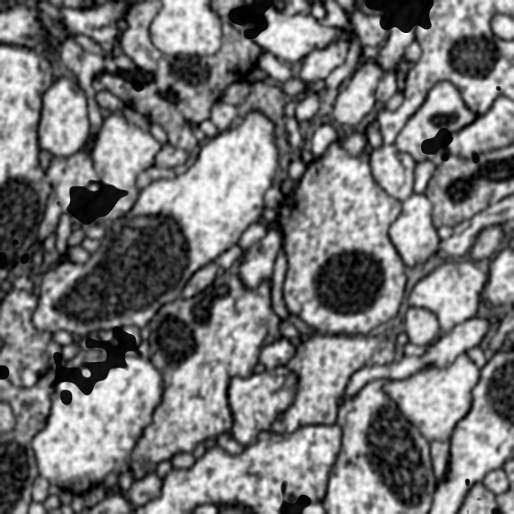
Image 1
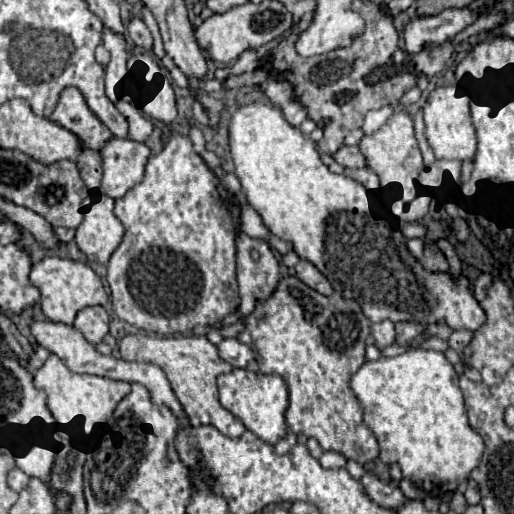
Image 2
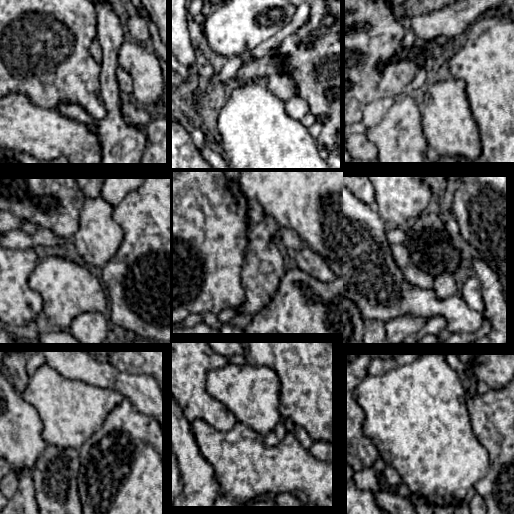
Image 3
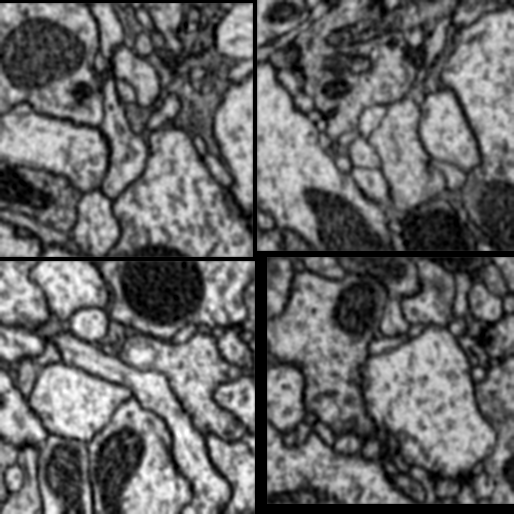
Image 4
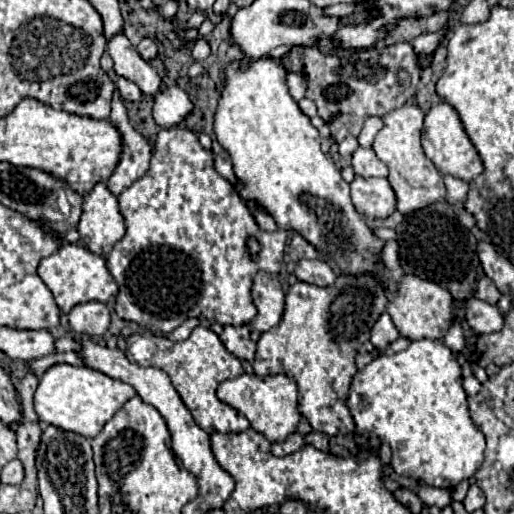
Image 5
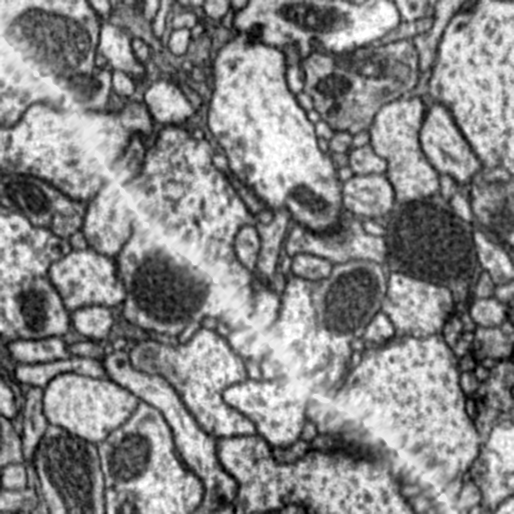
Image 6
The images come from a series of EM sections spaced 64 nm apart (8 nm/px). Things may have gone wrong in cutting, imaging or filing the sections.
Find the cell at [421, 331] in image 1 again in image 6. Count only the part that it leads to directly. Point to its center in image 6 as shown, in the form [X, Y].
[94, 323]

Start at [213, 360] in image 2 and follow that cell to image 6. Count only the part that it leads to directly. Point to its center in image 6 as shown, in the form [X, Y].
[200, 370]

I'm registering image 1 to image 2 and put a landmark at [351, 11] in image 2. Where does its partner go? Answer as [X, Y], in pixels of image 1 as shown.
[162, 11]

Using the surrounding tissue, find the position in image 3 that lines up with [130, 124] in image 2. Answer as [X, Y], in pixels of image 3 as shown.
[124, 116]

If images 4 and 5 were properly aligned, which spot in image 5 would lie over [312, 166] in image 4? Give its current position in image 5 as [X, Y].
[313, 172]

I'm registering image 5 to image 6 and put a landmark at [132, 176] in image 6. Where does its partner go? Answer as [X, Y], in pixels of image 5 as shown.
[139, 179]

